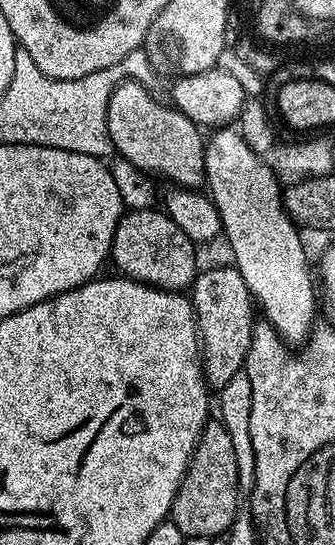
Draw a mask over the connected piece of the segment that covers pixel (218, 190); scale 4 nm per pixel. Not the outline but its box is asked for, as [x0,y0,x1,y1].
[204,127,316,347]

